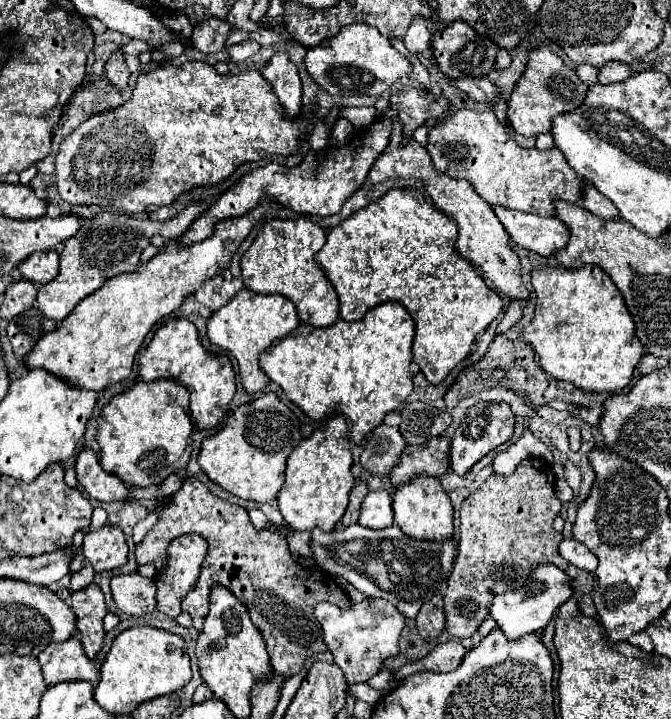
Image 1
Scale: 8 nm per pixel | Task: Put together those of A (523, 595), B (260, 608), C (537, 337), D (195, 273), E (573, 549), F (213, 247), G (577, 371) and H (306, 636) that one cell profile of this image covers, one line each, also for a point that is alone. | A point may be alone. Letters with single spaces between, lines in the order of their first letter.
A
B H
C G
D F
E

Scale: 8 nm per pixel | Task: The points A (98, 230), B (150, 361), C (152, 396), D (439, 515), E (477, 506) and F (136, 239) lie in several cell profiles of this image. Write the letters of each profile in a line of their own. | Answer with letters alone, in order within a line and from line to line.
A F
B
C
D
E

